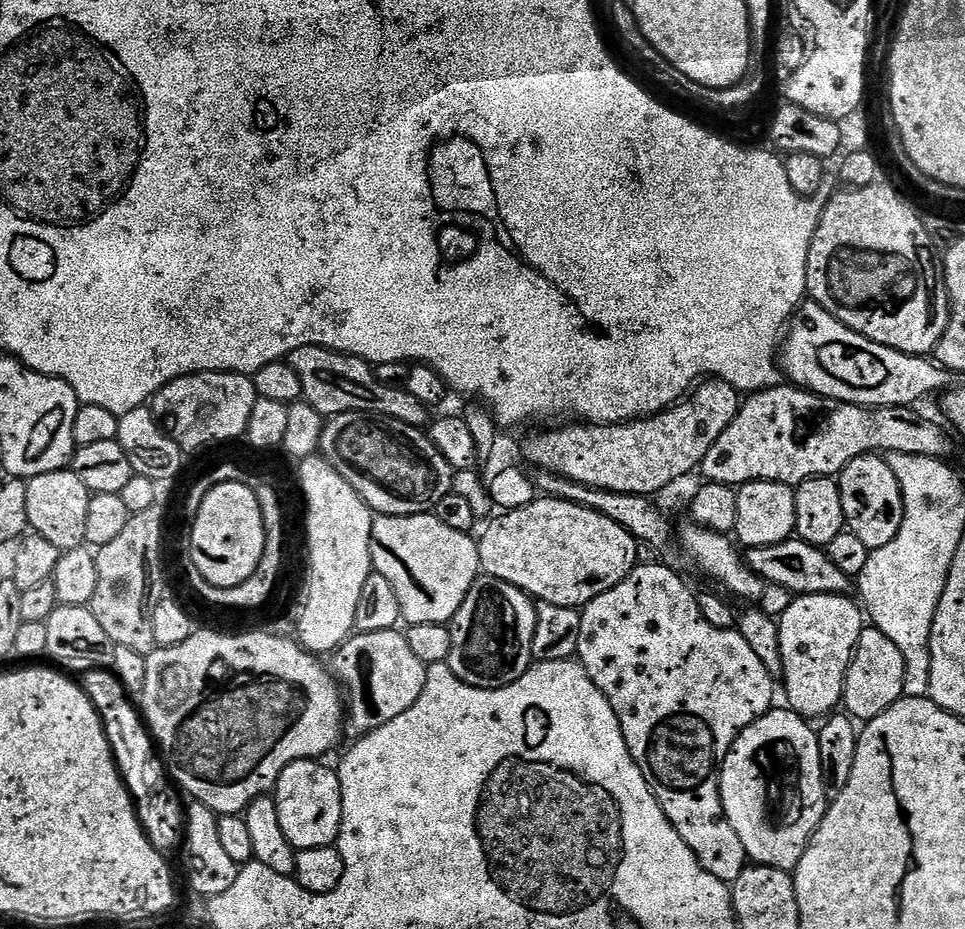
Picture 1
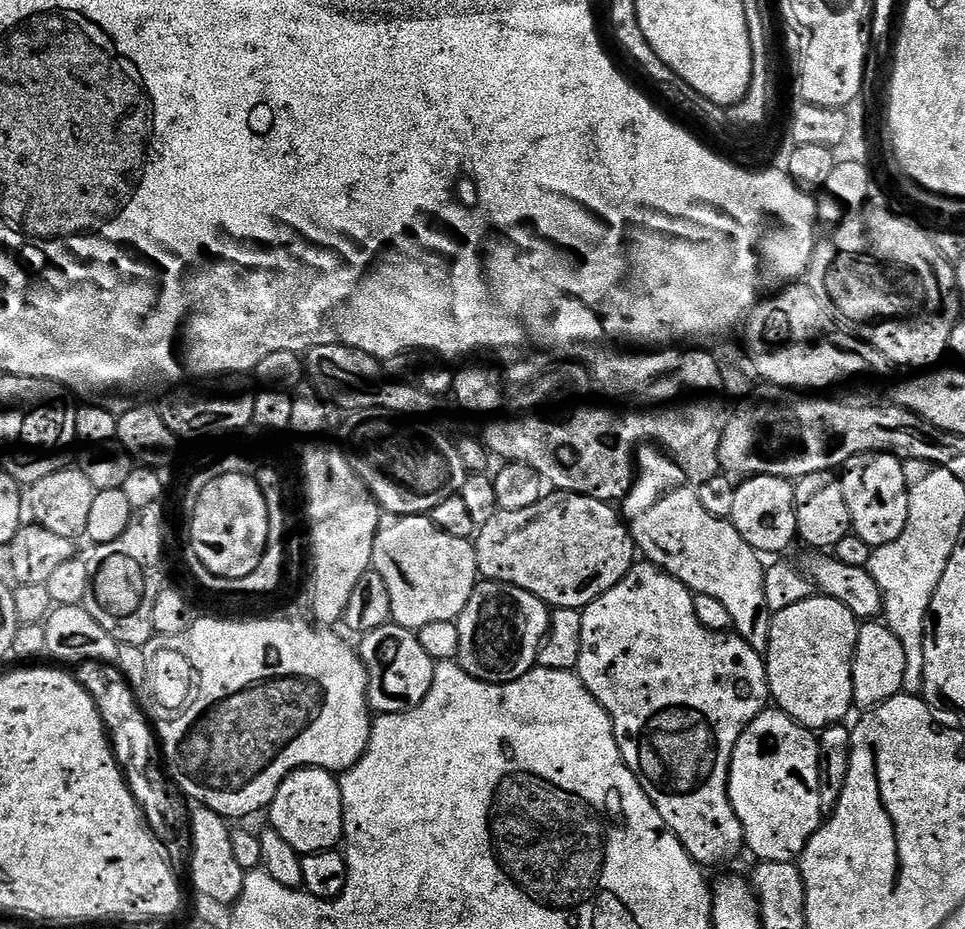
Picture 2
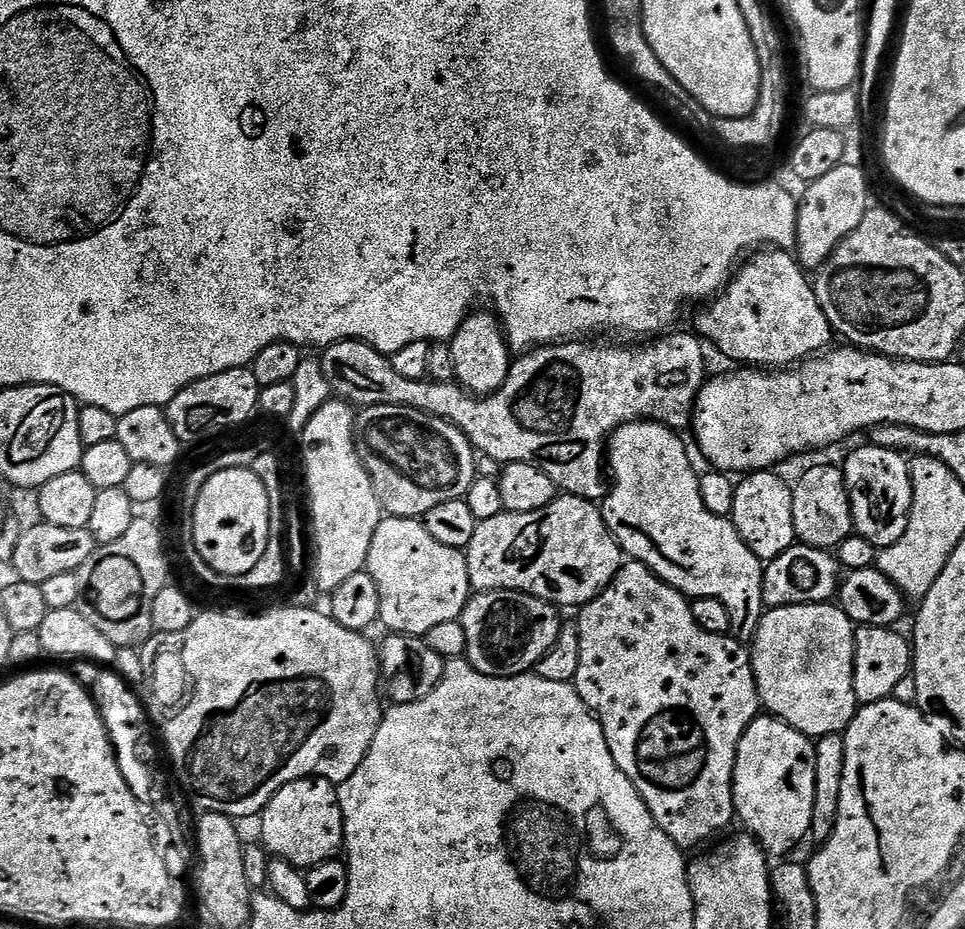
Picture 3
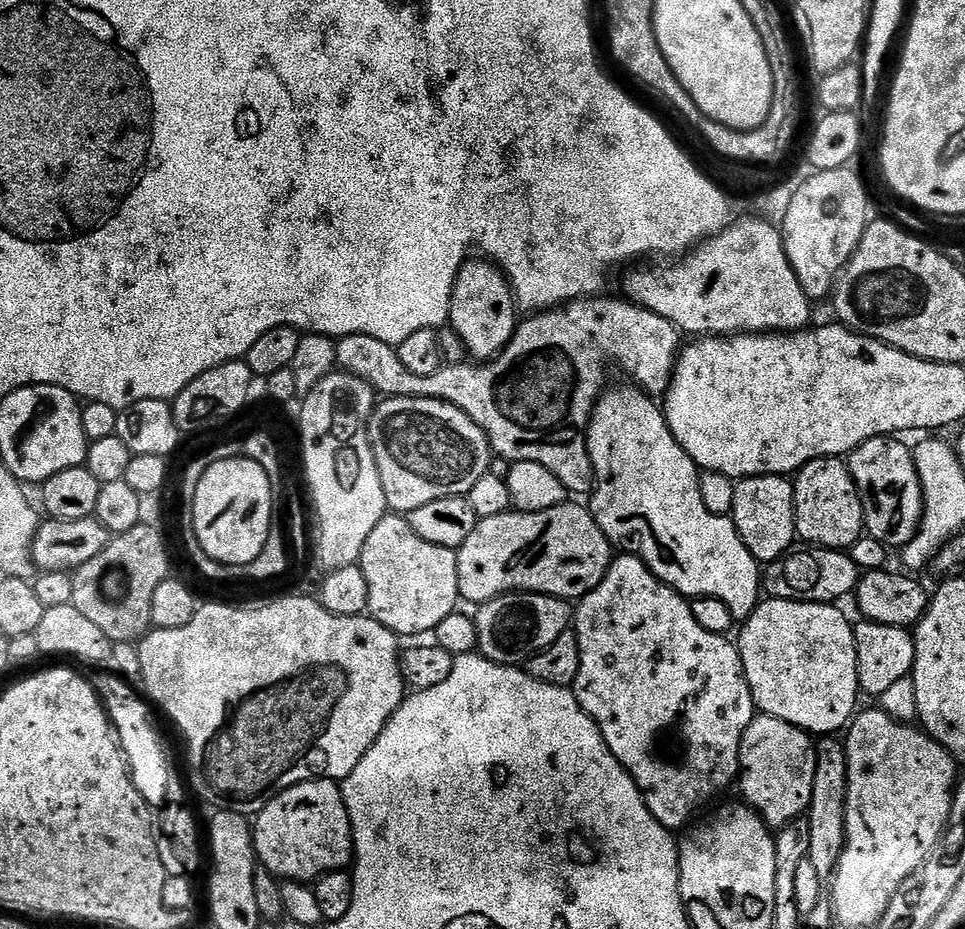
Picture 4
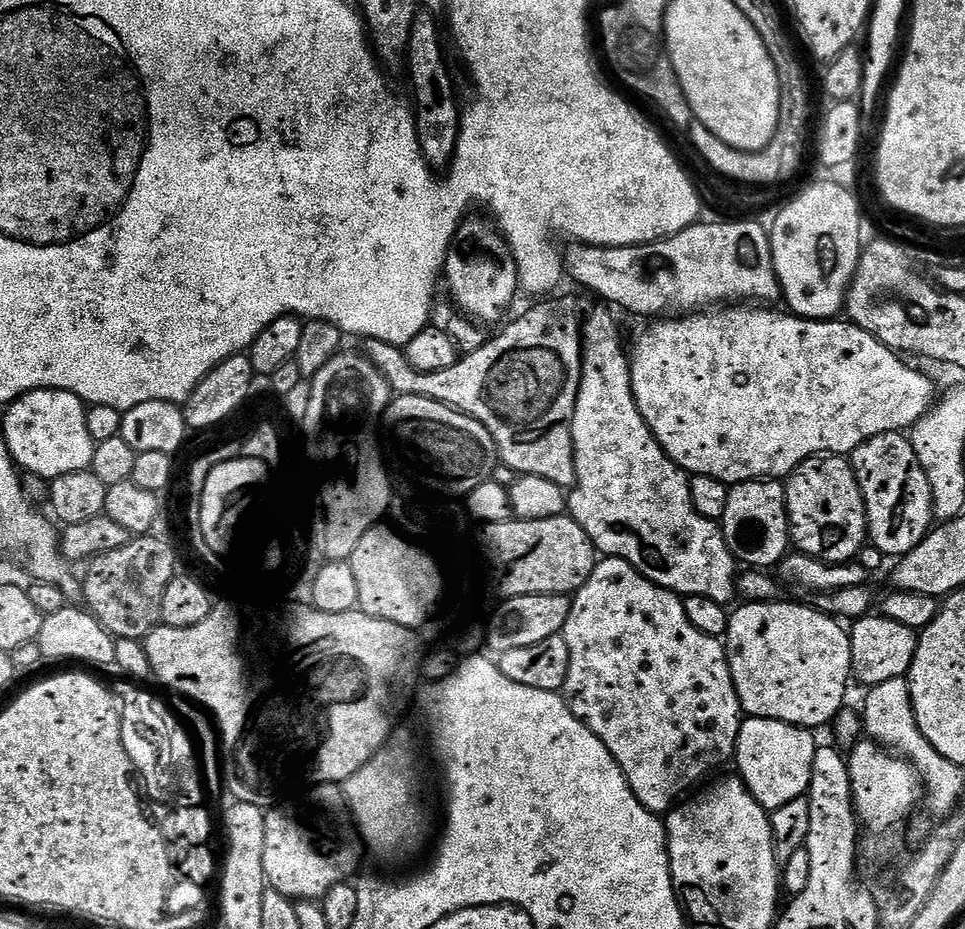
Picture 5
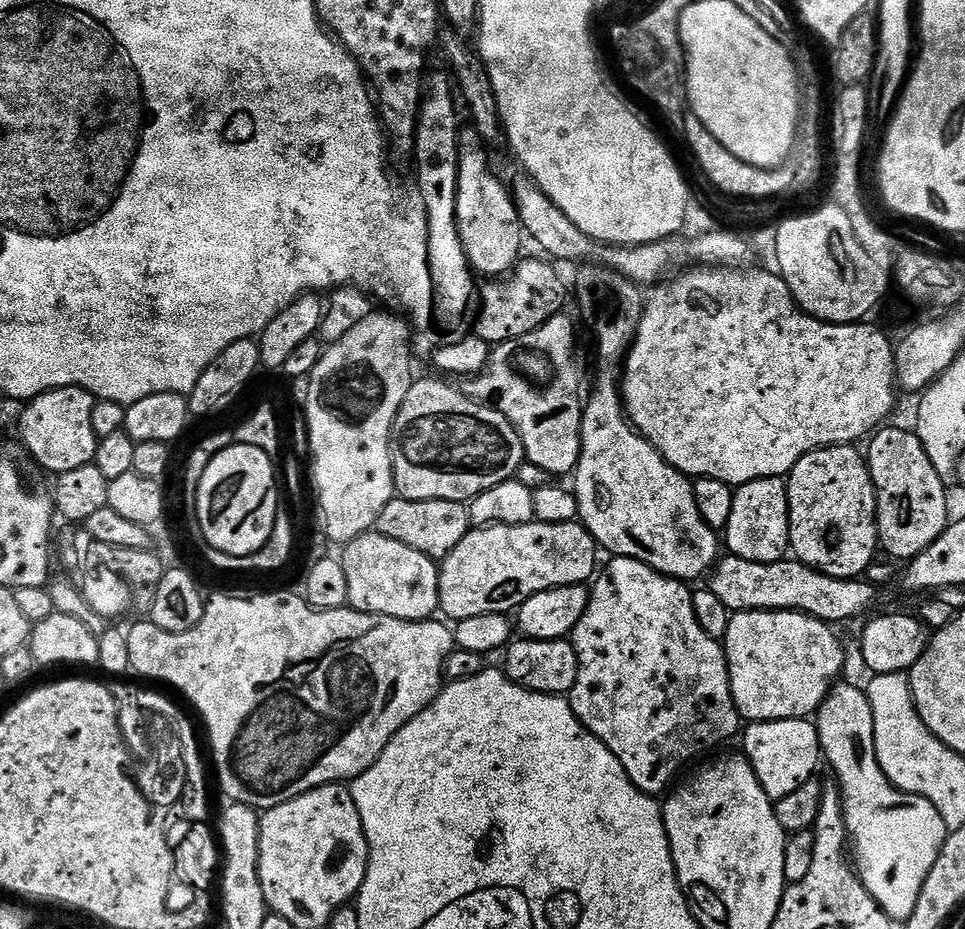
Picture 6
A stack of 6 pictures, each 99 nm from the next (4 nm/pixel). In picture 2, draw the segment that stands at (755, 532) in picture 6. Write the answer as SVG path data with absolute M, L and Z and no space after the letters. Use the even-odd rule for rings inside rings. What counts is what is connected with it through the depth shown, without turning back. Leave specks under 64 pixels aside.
M750 476L736 484L732 524L746 538L751 548L761 554L784 552L791 546L796 534L796 489L793 481L777 476Z

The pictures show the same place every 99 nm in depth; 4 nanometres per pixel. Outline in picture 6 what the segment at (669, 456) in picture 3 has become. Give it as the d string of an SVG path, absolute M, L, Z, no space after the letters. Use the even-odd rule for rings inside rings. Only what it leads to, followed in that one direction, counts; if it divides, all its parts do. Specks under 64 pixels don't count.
M587 263L577 267L574 300L580 303L584 316L592 320L592 332L596 335L596 356L600 359L600 373L592 393L587 393L586 403L580 414L580 461L574 473L574 491L578 498L579 523L583 524L597 545L613 557L634 558L655 572L681 582L693 582L699 576L707 577L718 563L722 544L716 541L717 529L706 526L702 514L698 514L698 502L694 498L693 481L685 476L645 436L632 426L622 399L622 369L636 338L636 328L644 313L645 293L633 280L618 274L602 264Z

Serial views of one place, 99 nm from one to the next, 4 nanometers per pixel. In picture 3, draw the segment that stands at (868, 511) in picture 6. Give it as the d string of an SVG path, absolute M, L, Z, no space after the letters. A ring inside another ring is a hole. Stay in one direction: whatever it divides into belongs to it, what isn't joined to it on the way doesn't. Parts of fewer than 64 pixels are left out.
M816 464L792 488L794 530L801 545L834 550L847 536L853 535L852 503L844 481L844 469L832 464Z

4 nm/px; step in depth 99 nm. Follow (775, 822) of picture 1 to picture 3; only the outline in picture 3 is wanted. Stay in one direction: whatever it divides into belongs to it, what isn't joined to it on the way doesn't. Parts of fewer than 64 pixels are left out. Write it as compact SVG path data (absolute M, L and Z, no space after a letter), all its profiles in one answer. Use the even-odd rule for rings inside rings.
M757 715L742 734L732 779L735 815L765 853L784 858L791 848L809 839L814 818L815 765L815 743L777 716Z

